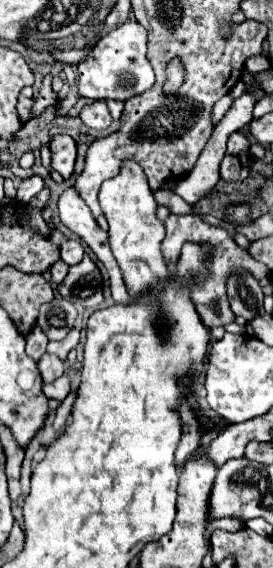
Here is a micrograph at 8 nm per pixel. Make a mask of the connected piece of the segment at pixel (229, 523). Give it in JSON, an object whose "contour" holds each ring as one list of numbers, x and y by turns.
{"contour":[[221,518,219,520,210,521,206,526,205,534,209,538,212,532,216,529,223,529,229,532,237,532,242,528,243,522,239,520,235,520,233,518]]}

